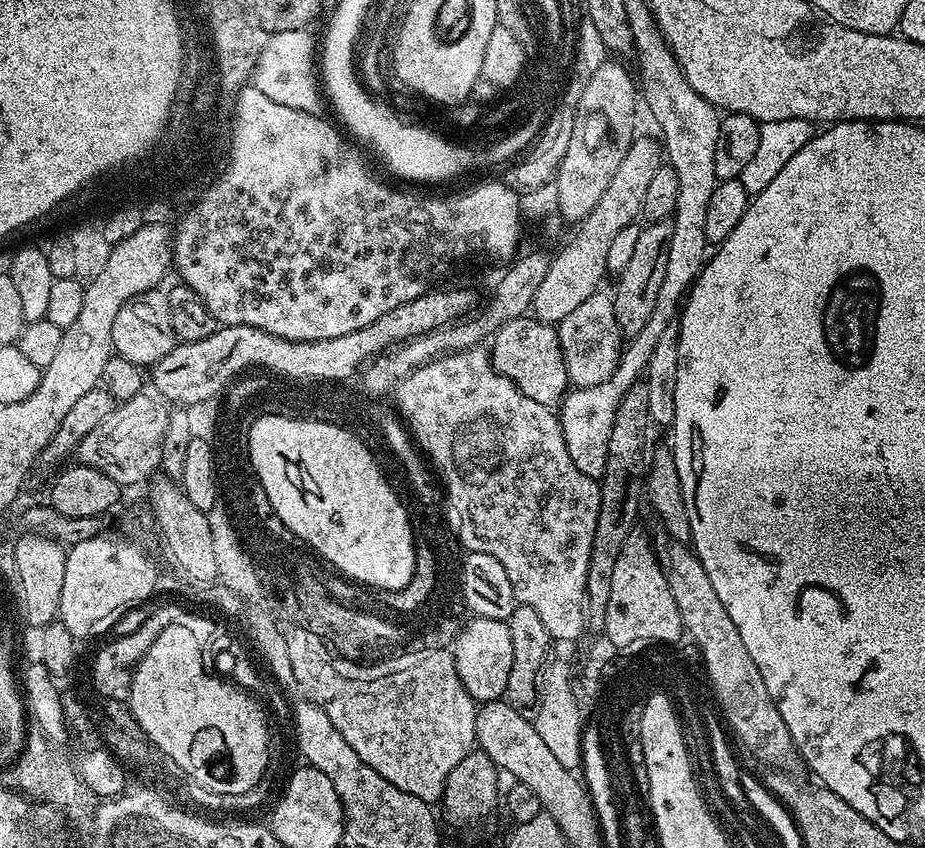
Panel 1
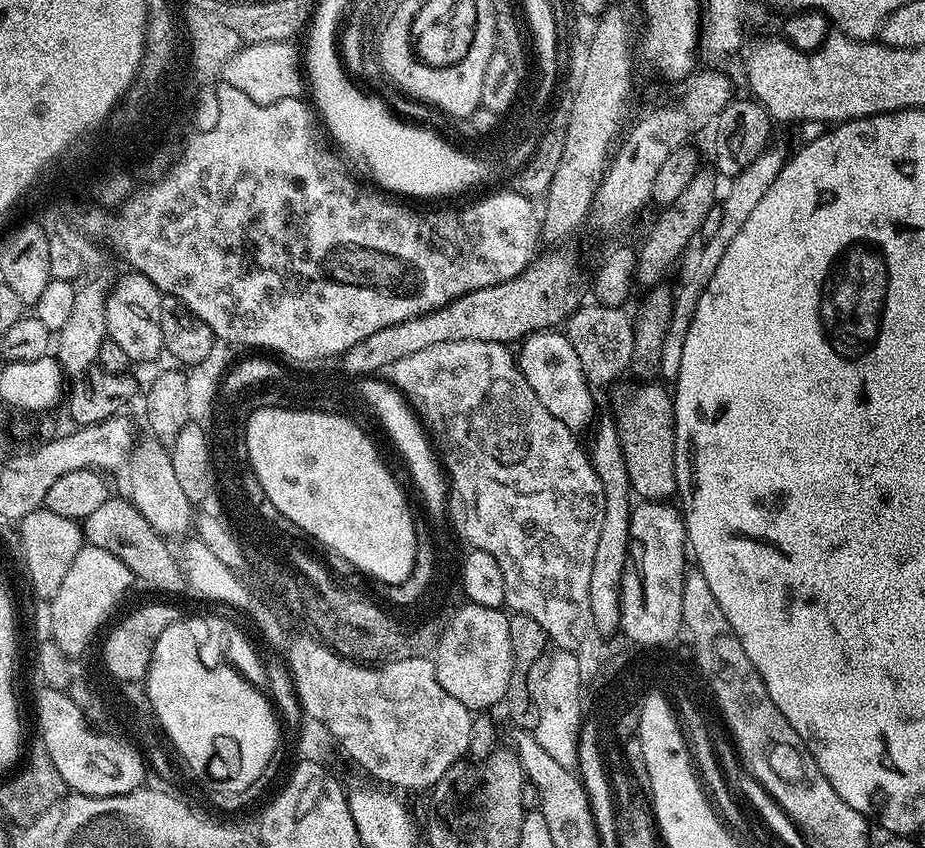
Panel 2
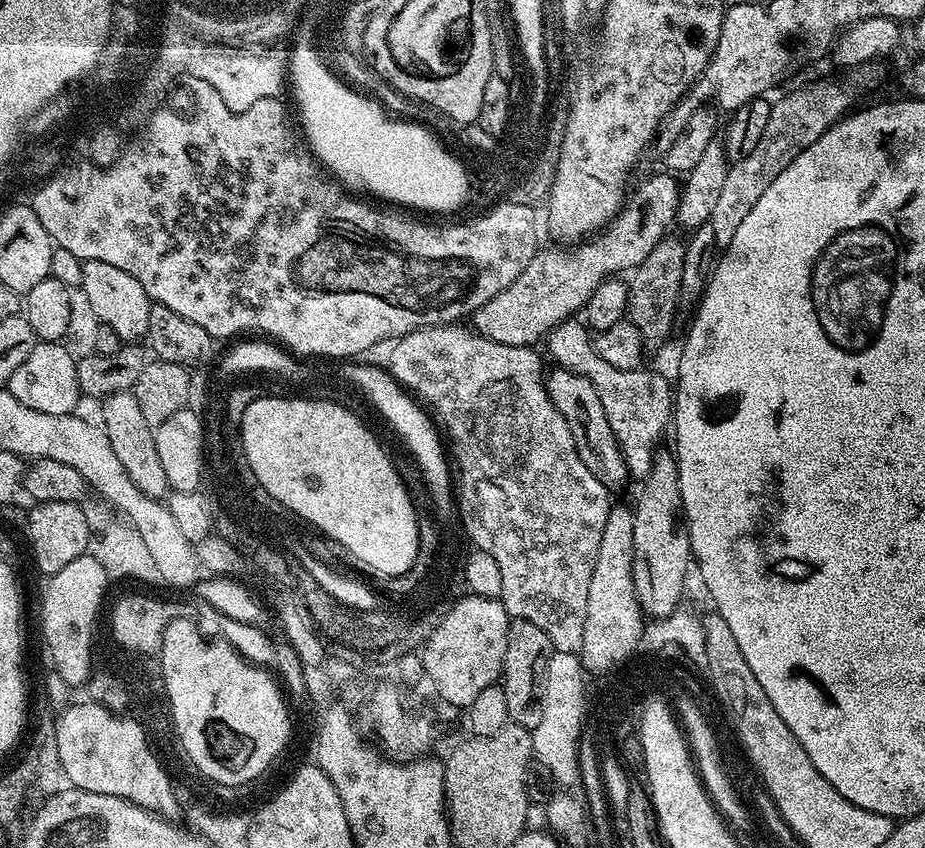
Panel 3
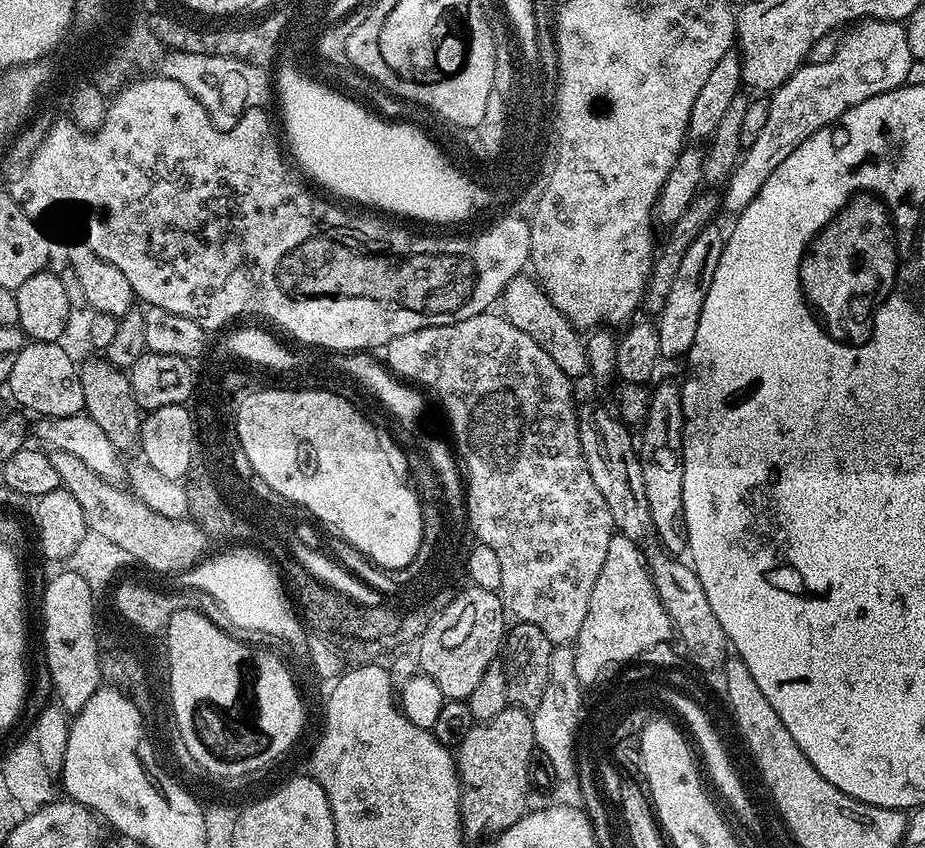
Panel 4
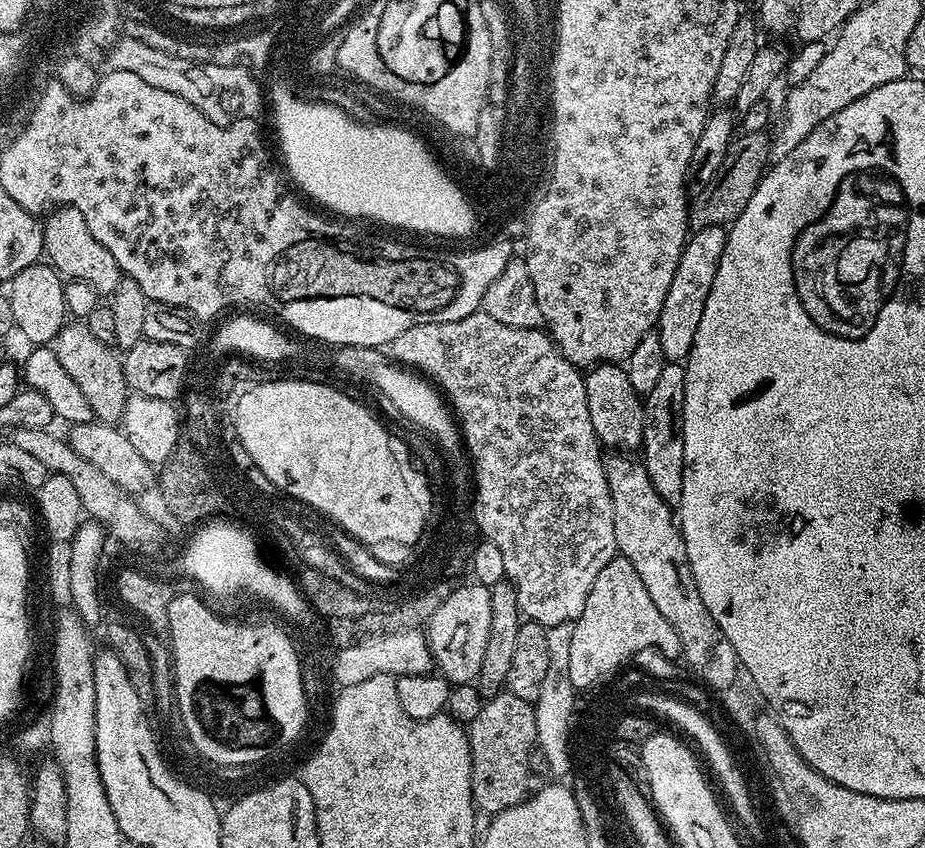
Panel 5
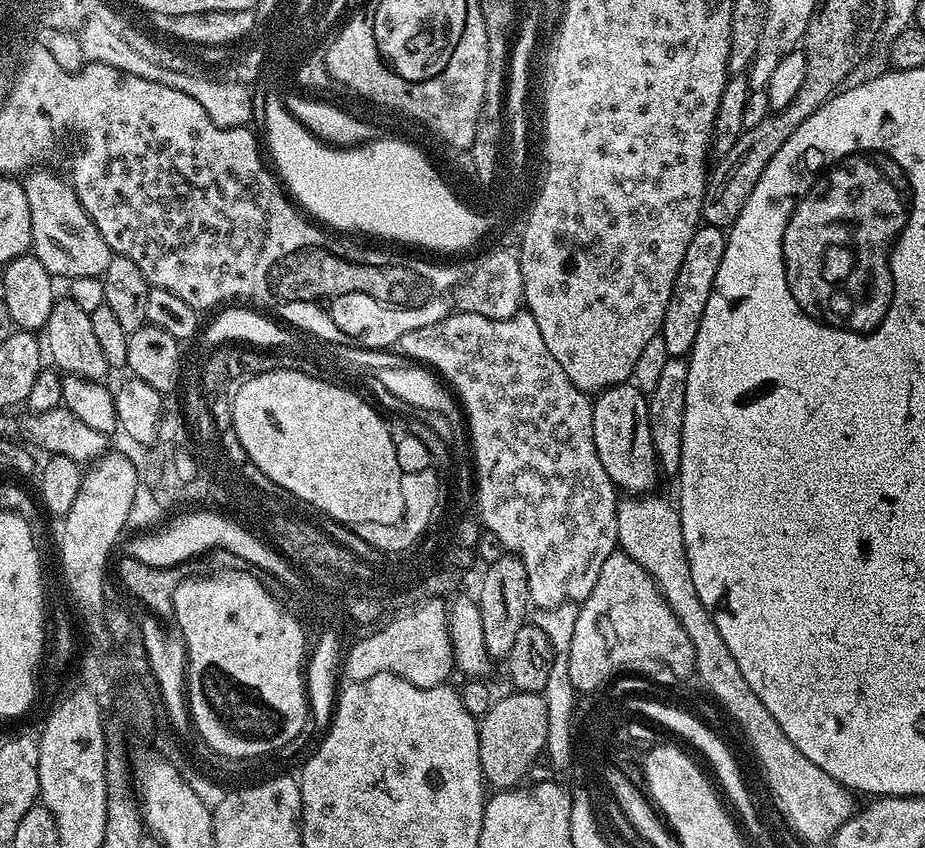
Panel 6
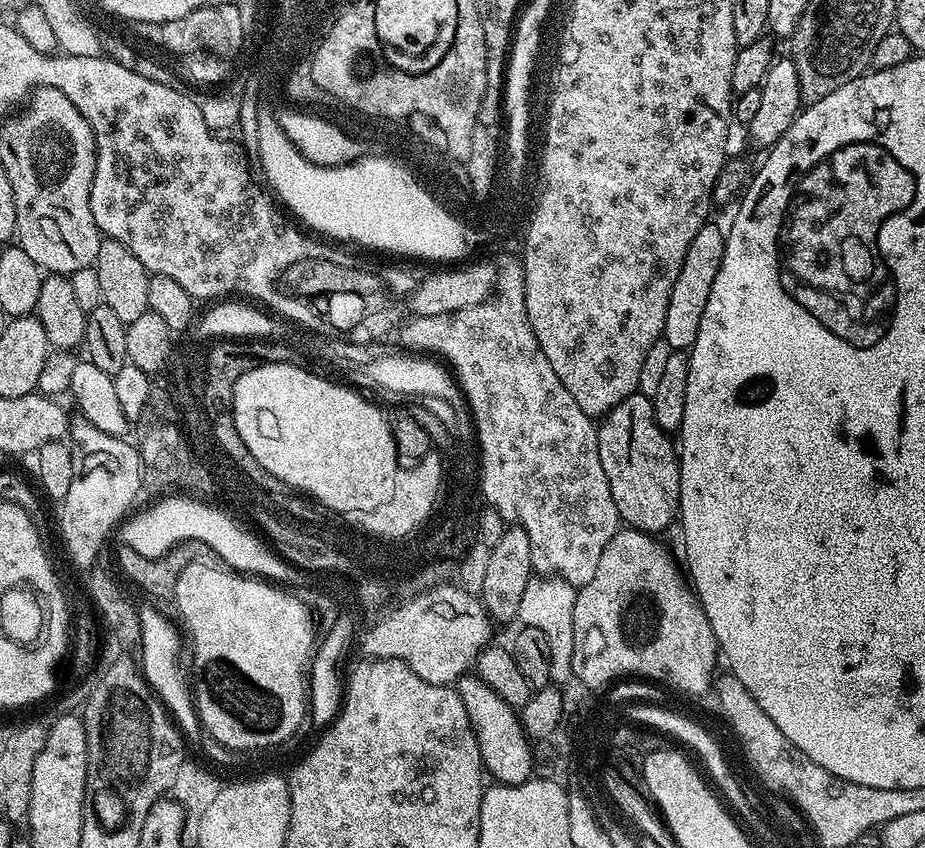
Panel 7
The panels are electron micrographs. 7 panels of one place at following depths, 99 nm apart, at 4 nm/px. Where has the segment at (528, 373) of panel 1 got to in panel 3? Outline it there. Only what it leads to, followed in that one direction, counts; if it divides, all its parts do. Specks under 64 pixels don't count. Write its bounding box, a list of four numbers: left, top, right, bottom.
[546,366,629,490]

